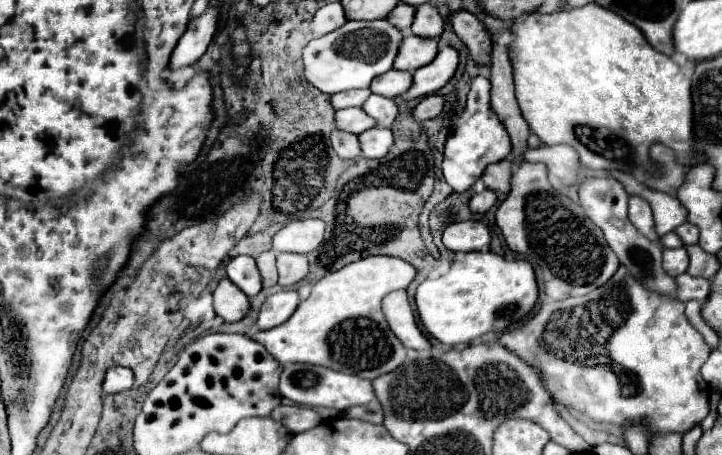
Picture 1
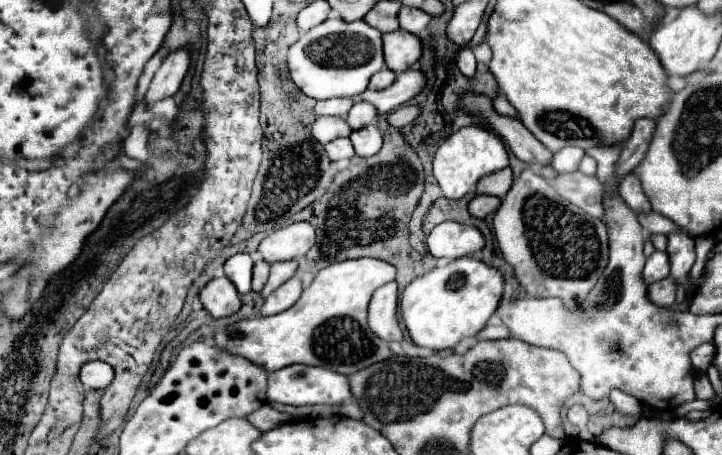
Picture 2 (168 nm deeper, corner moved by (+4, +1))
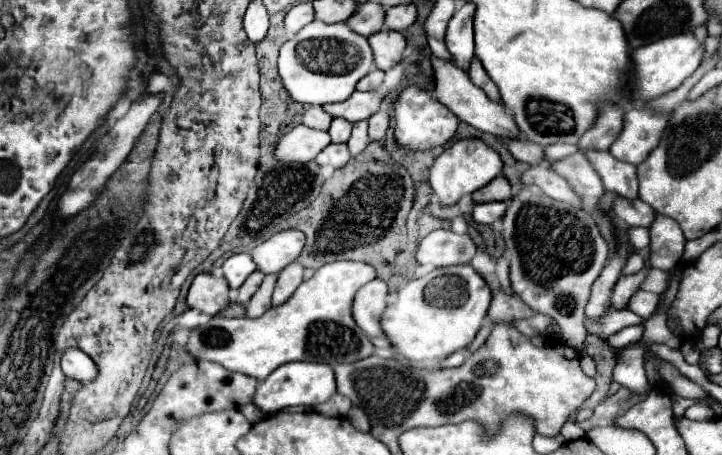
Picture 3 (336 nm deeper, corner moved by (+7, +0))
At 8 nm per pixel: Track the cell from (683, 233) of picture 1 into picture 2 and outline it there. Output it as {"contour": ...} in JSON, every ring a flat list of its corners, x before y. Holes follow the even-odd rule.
{"contour":[[651,212,647,216,641,216,639,222,651,234,665,234,665,236,669,236,669,232,685,232,683,228,675,226,675,222,671,222,669,218,665,218,661,214,655,214,655,212]]}

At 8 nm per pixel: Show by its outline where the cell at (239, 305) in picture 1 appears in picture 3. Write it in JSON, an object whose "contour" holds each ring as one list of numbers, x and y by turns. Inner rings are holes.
{"contour":[[200,273,194,277,188,297,188,307,194,307,210,317,218,315,230,303,230,287,224,277,214,277,210,273]]}

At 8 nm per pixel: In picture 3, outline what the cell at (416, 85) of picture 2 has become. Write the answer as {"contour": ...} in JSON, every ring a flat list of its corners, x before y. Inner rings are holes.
{"contour":[[354,91,350,95,350,99,342,101,342,103,332,103,332,105,324,105,324,111,336,119,342,117,346,121,362,121,368,119,370,115,374,115,380,109,380,97,376,97,374,93,360,93]]}

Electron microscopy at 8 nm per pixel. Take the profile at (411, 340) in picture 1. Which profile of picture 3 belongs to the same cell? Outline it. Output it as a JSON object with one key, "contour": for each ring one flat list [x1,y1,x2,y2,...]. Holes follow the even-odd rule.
{"contour":[[374,279,368,285,360,287,352,301,352,317,368,337,382,335,380,317,386,309,386,295,388,295,386,283,382,279]]}

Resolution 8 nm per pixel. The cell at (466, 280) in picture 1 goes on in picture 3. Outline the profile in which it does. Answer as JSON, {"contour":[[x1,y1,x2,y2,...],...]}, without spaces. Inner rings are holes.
{"contour":[[456,265,446,269,434,269,428,275,410,281,406,287,398,291,398,297,394,303,390,303,380,319,382,331,392,343,392,347,408,361,432,361,432,359,446,359,448,355,468,347,476,333,482,327,482,319,488,313,492,299,490,287,484,283,484,279,472,269,472,265]]}

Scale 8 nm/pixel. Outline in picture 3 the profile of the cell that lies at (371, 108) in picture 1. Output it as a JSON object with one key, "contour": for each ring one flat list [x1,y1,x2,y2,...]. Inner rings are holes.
{"contour":[[334,119,328,129,332,143,346,143,350,137,350,131,352,131,352,123,348,123,344,119]]}

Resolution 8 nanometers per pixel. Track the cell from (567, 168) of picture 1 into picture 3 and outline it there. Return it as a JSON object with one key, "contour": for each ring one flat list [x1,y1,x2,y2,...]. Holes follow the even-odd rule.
{"contour":[[436,55,430,57,430,63,432,63,432,71,434,71,434,95,440,103,444,103,452,113,456,113,464,123,468,123,484,133,492,133,496,137,518,137,518,127,516,127,512,115,506,113,506,107,502,103,490,101,486,97,486,93,470,81,468,73,458,69,452,61,436,59]]}

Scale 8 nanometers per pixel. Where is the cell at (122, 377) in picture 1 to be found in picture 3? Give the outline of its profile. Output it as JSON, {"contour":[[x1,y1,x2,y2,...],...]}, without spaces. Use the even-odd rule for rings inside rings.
{"contour":[[78,347,64,349,60,365,62,365,64,375,68,375,68,377,72,377,72,379,76,379,80,383,92,381,96,377,96,373,98,373,94,361,84,351,80,351]]}

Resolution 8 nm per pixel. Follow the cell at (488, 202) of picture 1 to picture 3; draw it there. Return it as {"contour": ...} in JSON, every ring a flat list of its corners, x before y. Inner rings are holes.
{"contour":[[480,203,472,211,472,219,480,225,492,225,494,221,502,219,506,207,506,203]]}

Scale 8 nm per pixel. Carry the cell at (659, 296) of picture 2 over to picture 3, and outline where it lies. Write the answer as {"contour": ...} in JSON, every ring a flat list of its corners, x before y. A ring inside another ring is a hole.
{"contour":[[636,291,628,303,628,309,634,311,636,315,640,315,642,319,648,319,658,305,658,295,656,293,646,293,646,291]]}

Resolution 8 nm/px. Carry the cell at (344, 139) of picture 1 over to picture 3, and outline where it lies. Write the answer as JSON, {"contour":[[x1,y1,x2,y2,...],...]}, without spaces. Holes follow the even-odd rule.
{"contour":[[330,143,328,147,324,147,324,151,320,151,320,155,316,157,316,163,318,165,332,165,334,169,340,169,348,163,348,159,350,159,350,151,344,143,340,143,340,145]]}

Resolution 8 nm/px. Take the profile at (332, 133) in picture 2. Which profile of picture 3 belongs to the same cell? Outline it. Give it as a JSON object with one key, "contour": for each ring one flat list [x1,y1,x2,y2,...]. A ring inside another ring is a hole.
{"contour":[[298,125,276,143,272,153,280,163,308,163,328,143,330,143,328,131,318,131,318,129]]}

